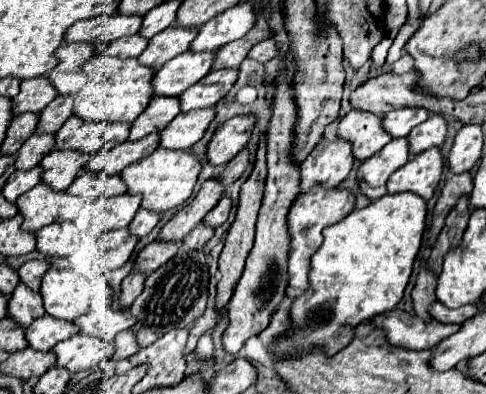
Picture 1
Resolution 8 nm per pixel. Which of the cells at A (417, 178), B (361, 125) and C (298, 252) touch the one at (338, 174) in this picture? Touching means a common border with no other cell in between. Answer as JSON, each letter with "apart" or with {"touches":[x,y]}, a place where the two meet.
{"A":"apart","B":{"touches":[350,146]},"C":{"touches":[320,188]}}

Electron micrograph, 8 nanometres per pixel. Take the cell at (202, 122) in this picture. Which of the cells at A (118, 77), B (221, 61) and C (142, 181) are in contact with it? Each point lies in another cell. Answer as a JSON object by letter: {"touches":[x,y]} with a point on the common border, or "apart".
{"A":"apart","B":"apart","C":{"touches":[174,149]}}

